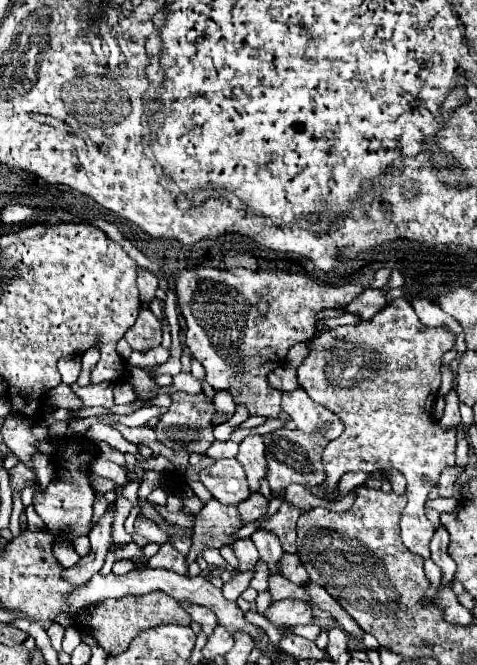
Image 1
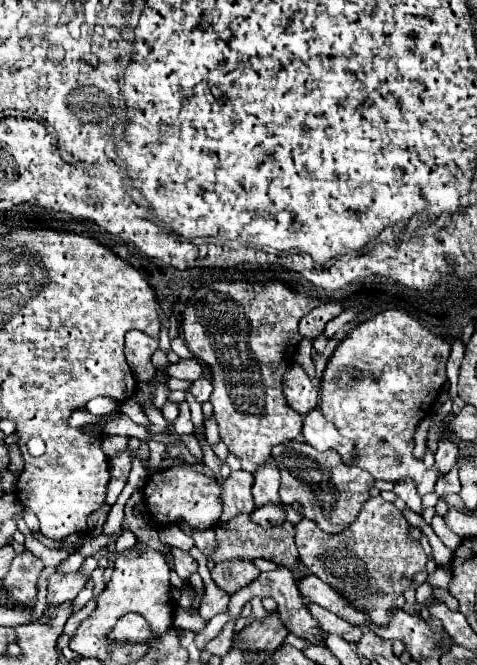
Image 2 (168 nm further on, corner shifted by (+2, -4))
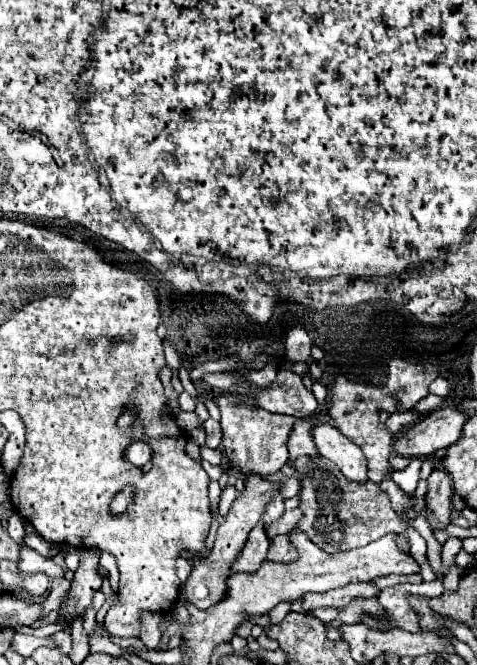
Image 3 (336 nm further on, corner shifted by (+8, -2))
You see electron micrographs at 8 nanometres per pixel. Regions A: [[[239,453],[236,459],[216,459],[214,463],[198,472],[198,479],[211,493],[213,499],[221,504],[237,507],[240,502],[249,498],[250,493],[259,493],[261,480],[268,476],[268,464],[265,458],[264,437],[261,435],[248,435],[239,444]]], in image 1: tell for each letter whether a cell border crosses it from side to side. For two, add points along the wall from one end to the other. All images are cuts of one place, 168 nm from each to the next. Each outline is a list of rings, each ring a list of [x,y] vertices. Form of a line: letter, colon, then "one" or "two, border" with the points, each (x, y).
A: two, border (236, 458), (245, 473), (250, 492)

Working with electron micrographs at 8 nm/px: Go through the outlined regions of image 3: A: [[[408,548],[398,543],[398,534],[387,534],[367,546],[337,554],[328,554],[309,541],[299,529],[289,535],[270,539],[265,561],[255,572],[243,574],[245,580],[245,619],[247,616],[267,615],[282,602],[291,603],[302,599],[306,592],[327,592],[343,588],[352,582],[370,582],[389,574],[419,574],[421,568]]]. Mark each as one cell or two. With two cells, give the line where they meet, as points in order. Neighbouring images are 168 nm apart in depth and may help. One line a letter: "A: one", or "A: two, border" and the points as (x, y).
A: two, border (288, 535), (291, 544), (299, 555), (297, 559), (288, 562), (266, 560)

